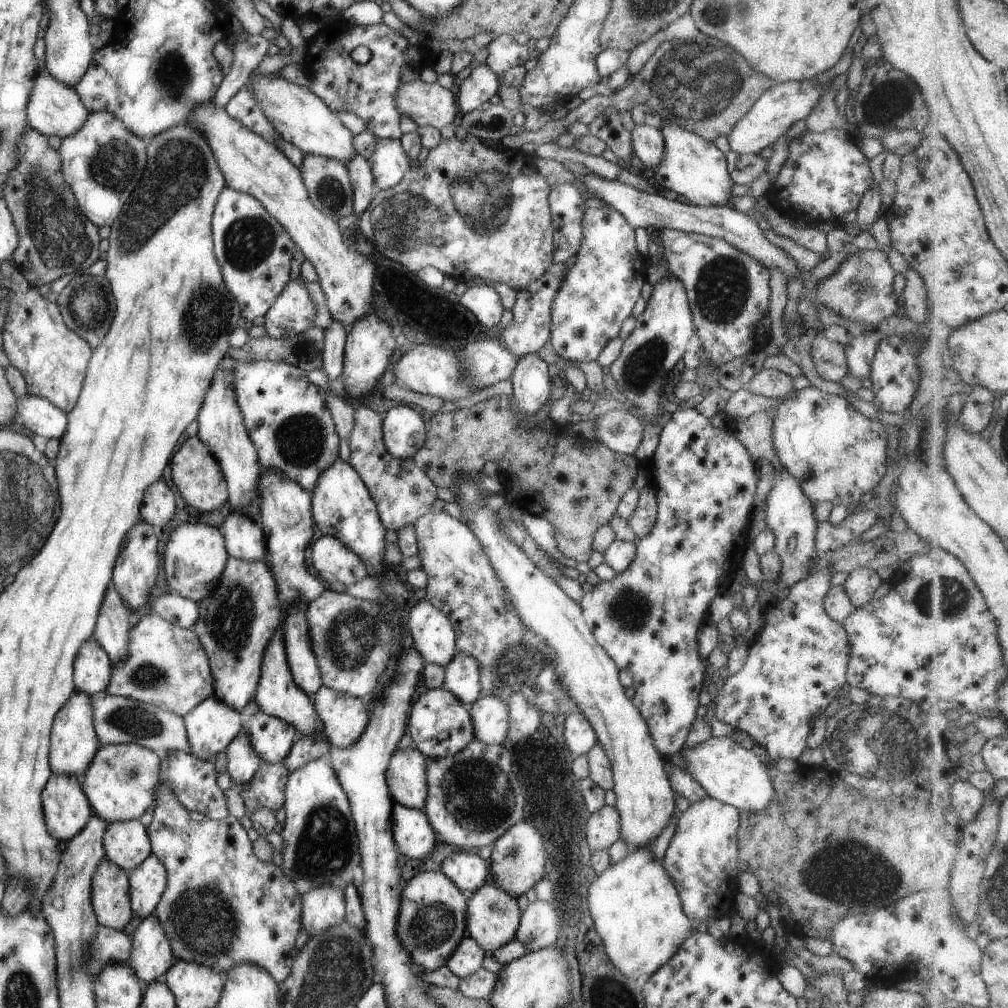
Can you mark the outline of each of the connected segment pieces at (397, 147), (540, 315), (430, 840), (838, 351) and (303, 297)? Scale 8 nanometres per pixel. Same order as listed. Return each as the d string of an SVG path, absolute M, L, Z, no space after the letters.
M378 138L374 152L370 154L368 162L371 164L372 174L375 176L377 190L387 189L398 184L408 168L413 166L414 161L406 156L402 143L399 139Z
M553 262L552 266L534 282L526 284L524 288L517 291L516 300L513 306L514 318L512 322L506 325L504 331L498 337L498 342L502 342L510 354L518 356L518 358L528 354L537 353L540 348L548 342L550 338L550 310L552 308L552 300L560 284L562 284L562 274L566 274L570 262L566 264L558 264Z
M394 803L392 820L394 820L392 828L394 842L402 855L422 860L434 852L438 837L422 810Z
M813 336L810 340L809 352L822 380L839 383L848 374L848 360L845 346L842 344L830 342L821 336Z
M290 280L278 295L264 318L266 334L272 339L292 338L306 330L318 306L312 302L304 280Z

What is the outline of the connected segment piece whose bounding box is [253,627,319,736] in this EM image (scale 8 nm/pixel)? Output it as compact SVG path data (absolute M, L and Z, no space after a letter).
M280 627L274 630L274 636L270 638L270 644L264 652L261 677L253 700L257 702L260 711L292 724L296 728L298 736L310 736L319 727L319 716L312 696L306 694L302 688L298 688L298 685L294 682L286 656L284 632Z

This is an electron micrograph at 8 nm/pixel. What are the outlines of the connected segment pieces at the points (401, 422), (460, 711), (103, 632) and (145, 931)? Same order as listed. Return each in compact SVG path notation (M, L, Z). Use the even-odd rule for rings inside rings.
M408 404L394 406L383 420L384 450L392 457L410 459L427 439L426 426L420 411Z
M442 687L424 691L411 706L406 733L427 759L452 756L476 739L469 706L464 706L452 692L446 692Z
M110 585L100 606L93 636L108 653L113 666L126 658L128 636L130 636L134 620L131 608L116 592L116 588Z
M154 914L146 917L131 938L128 965L142 982L142 987L163 979L174 962L174 952L160 920Z

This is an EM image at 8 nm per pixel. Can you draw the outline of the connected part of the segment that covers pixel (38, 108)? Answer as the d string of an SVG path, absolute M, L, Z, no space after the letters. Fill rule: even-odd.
M43 68L42 72L38 72L37 78L34 80L32 98L29 100L29 128L47 137L58 136L58 138L64 139L81 128L88 114L89 110L85 104L82 104L82 100L80 100L80 96L78 96L74 87L58 82Z

